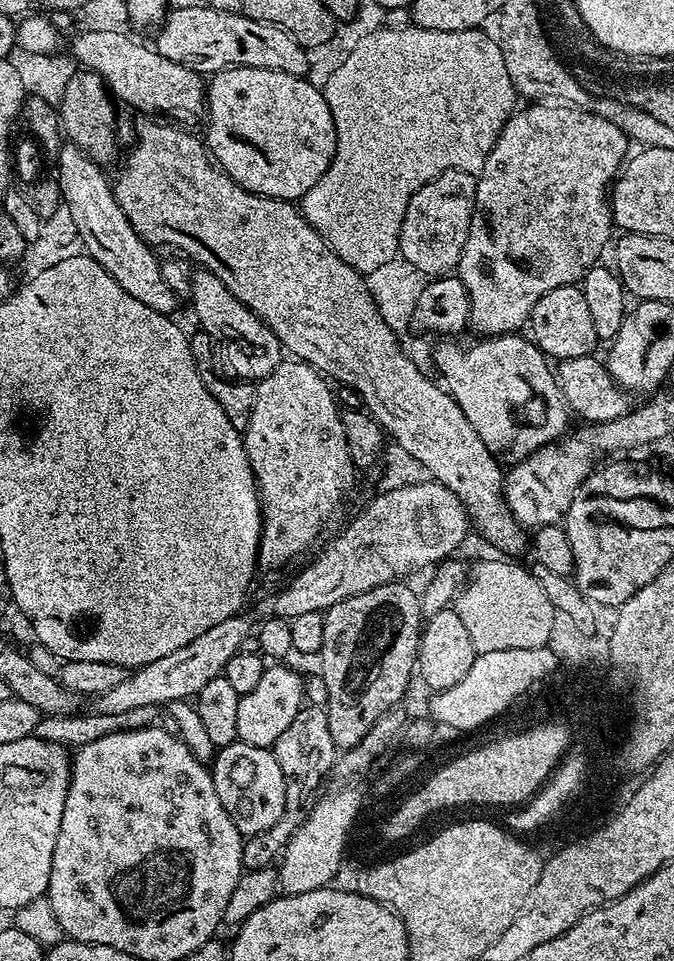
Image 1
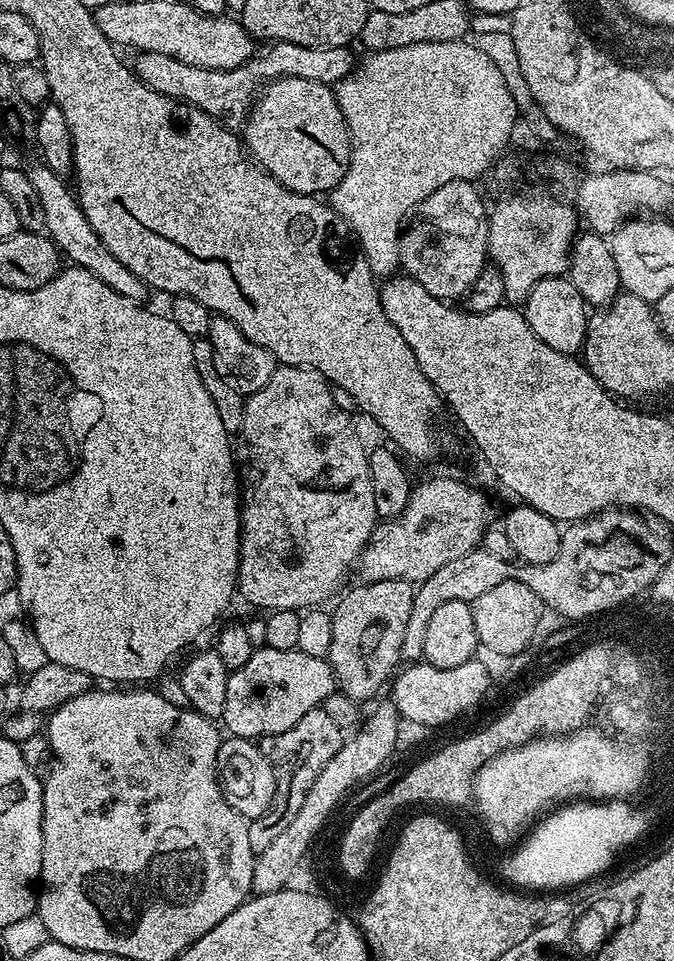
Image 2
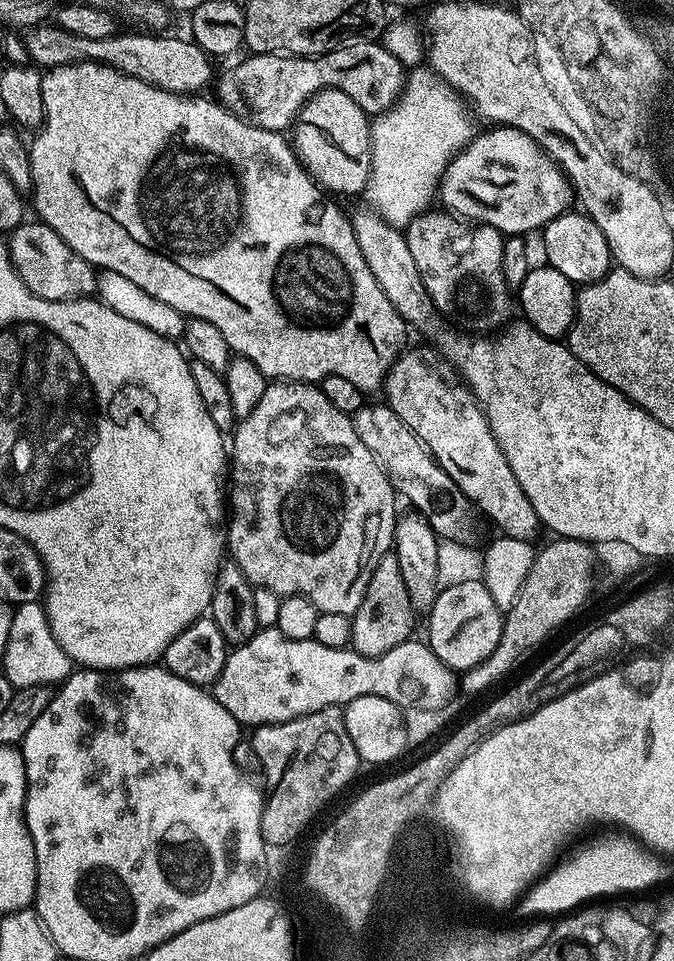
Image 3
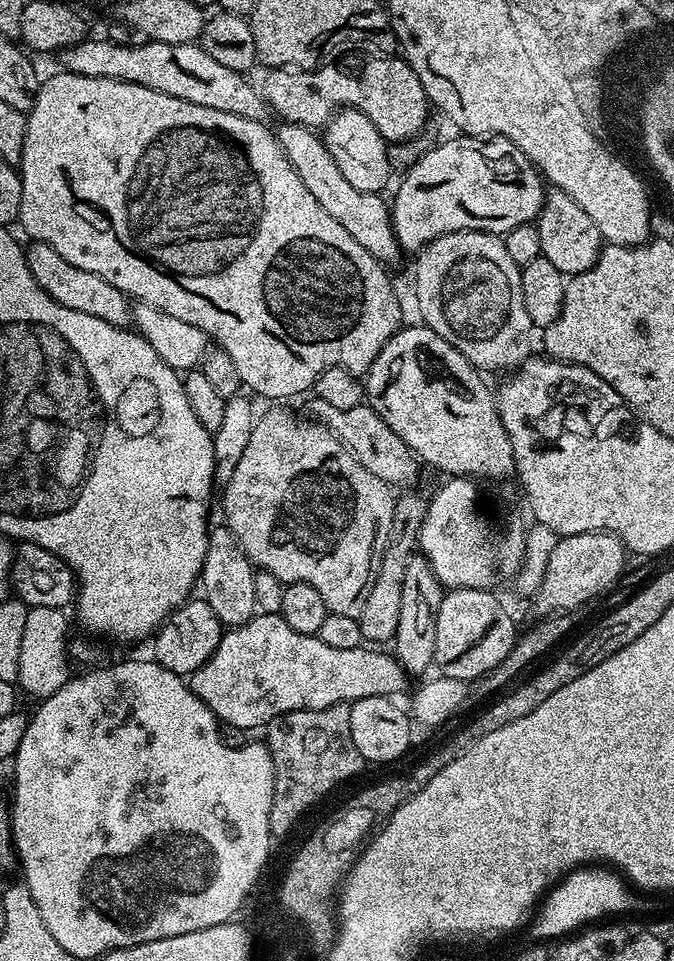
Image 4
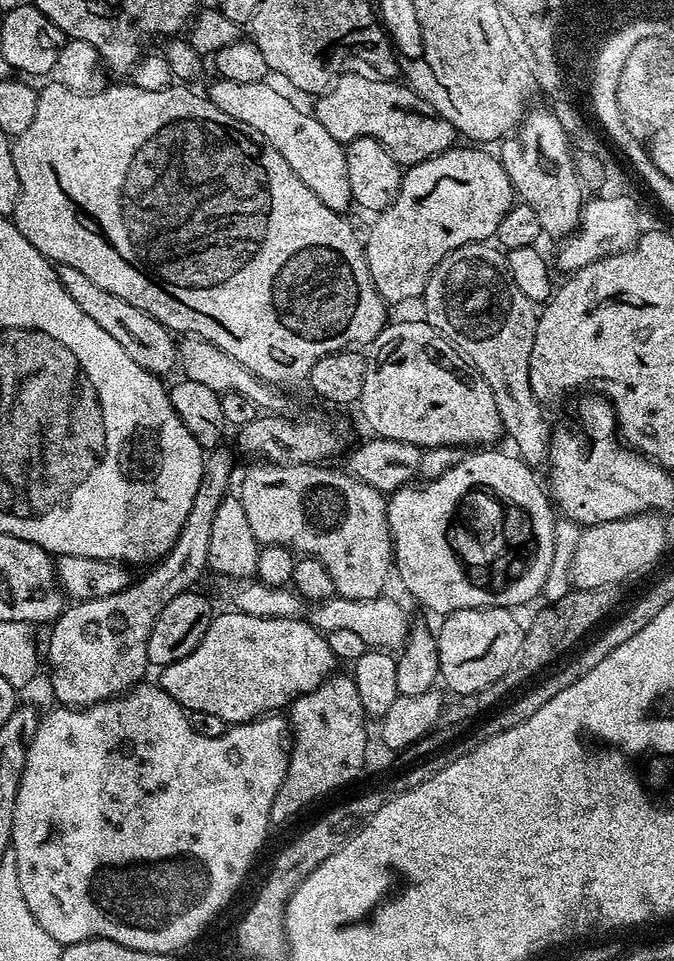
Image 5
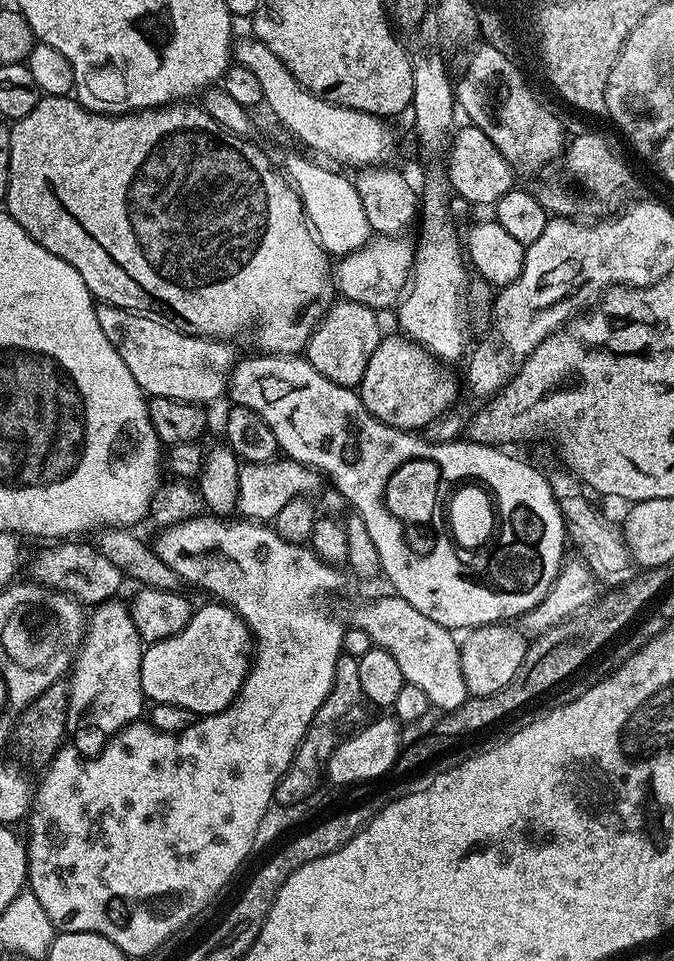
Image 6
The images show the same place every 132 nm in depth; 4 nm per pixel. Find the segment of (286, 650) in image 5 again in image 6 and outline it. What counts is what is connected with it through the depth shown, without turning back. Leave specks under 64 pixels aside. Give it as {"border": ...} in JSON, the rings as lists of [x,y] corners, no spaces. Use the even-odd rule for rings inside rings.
{"border":[[[223,603],[204,604],[195,609],[192,619],[180,633],[156,643],[149,643],[142,658],[142,690],[152,704],[186,706],[197,717],[223,712],[236,699],[254,660],[254,636],[235,608]]]}

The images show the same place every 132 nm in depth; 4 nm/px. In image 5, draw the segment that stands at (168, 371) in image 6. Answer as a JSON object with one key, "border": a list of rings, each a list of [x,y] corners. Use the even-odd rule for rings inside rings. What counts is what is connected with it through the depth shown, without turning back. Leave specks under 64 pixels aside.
{"border":[[[57,264],[55,270],[66,294],[74,298],[82,314],[90,314],[90,318],[94,318],[94,322],[98,322],[98,326],[102,326],[102,330],[106,330],[106,334],[110,334],[110,338],[114,338],[114,342],[118,342],[118,346],[122,346],[122,350],[126,350],[126,354],[138,362],[138,366],[157,374],[165,374],[177,367],[178,344],[173,333],[150,318],[150,314],[138,310],[138,306],[130,306],[130,302],[122,302],[122,298],[118,298],[118,294],[110,294],[110,290],[102,290],[102,286],[90,282],[90,278],[74,270],[74,266]]]}

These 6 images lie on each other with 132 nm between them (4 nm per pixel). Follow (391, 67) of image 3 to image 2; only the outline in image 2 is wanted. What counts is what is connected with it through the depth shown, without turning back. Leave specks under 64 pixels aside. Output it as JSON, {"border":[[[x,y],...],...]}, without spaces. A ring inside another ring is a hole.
{"border":[[[276,42],[269,48],[272,49],[268,56],[257,55],[242,66],[230,70],[206,70],[202,66],[186,66],[186,62],[178,62],[178,58],[169,58],[167,54],[142,52],[135,57],[137,60],[134,71],[147,88],[154,89],[158,94],[201,108],[207,116],[229,116],[236,120],[239,116],[244,118],[251,113],[258,93],[273,80],[293,76],[335,86],[342,77],[349,76],[354,67],[351,47],[311,48]]]}

